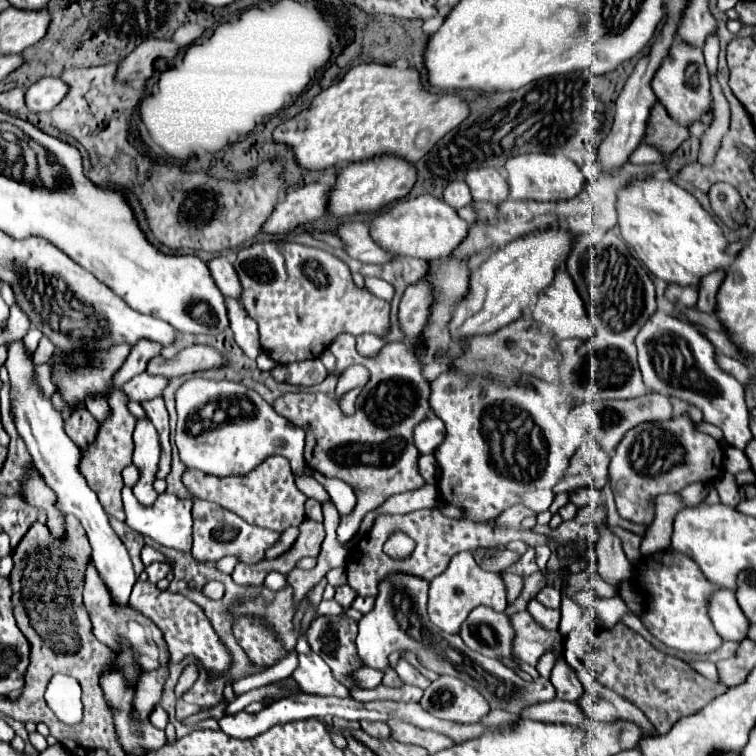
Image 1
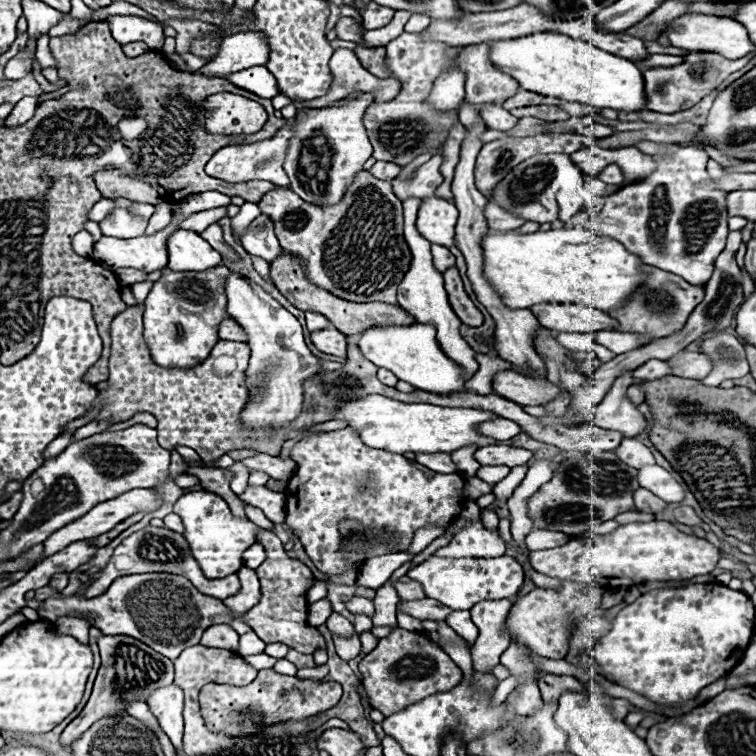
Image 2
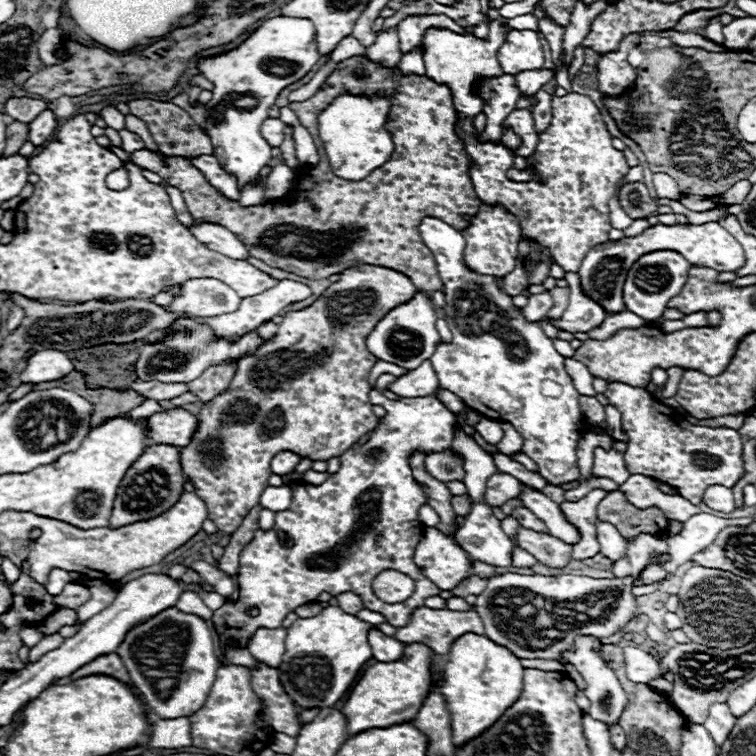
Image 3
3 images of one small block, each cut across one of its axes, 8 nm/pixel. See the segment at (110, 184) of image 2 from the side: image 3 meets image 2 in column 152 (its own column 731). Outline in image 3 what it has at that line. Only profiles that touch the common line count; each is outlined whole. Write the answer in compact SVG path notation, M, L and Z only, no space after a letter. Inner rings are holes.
M740 180L736 186L732 186L728 192L724 192L720 198L714 198L714 200L720 200L724 204L742 204L744 198L748 196L748 192L750 192L750 182Z

